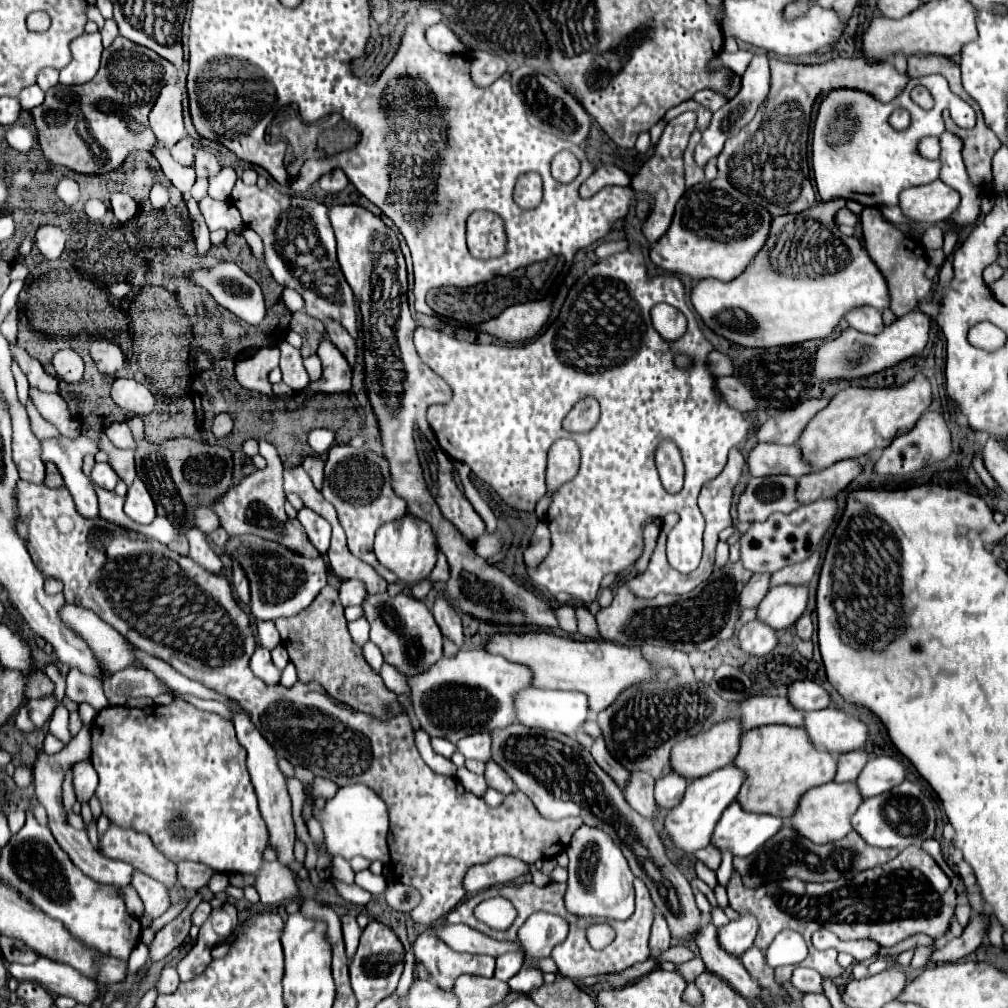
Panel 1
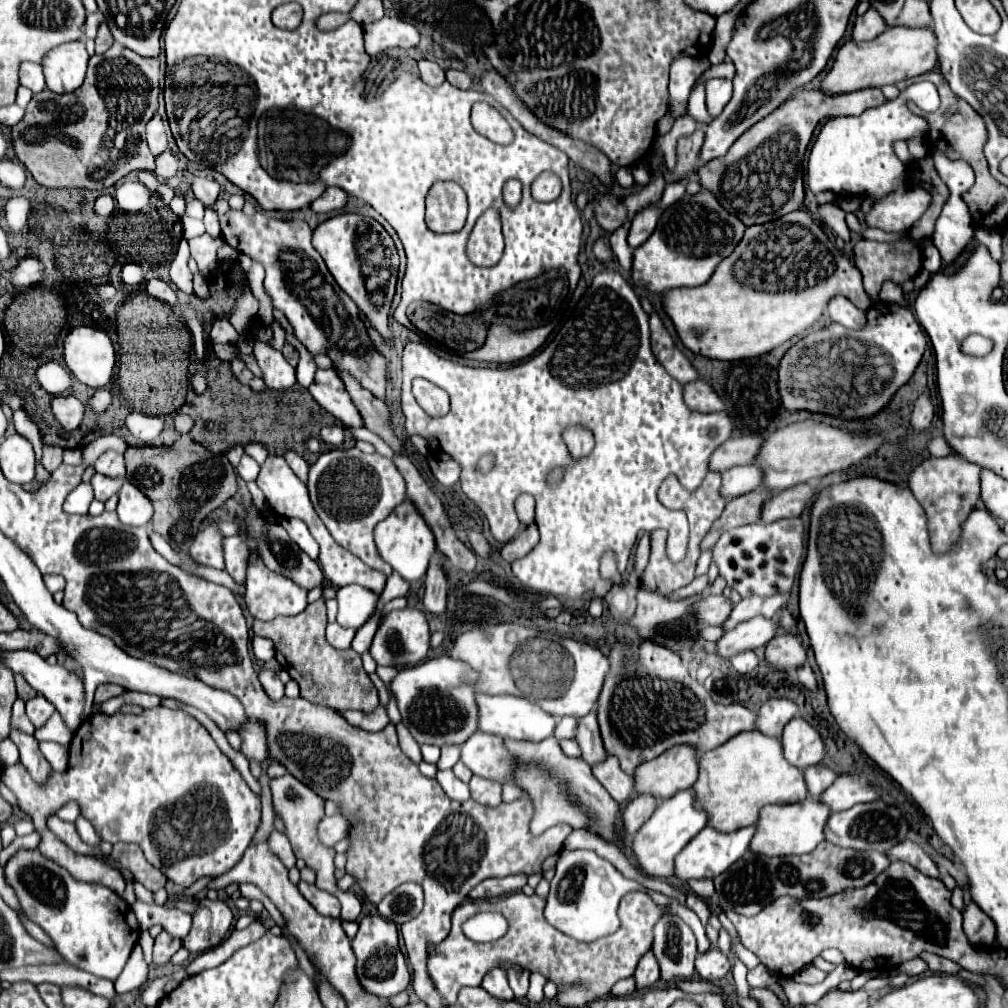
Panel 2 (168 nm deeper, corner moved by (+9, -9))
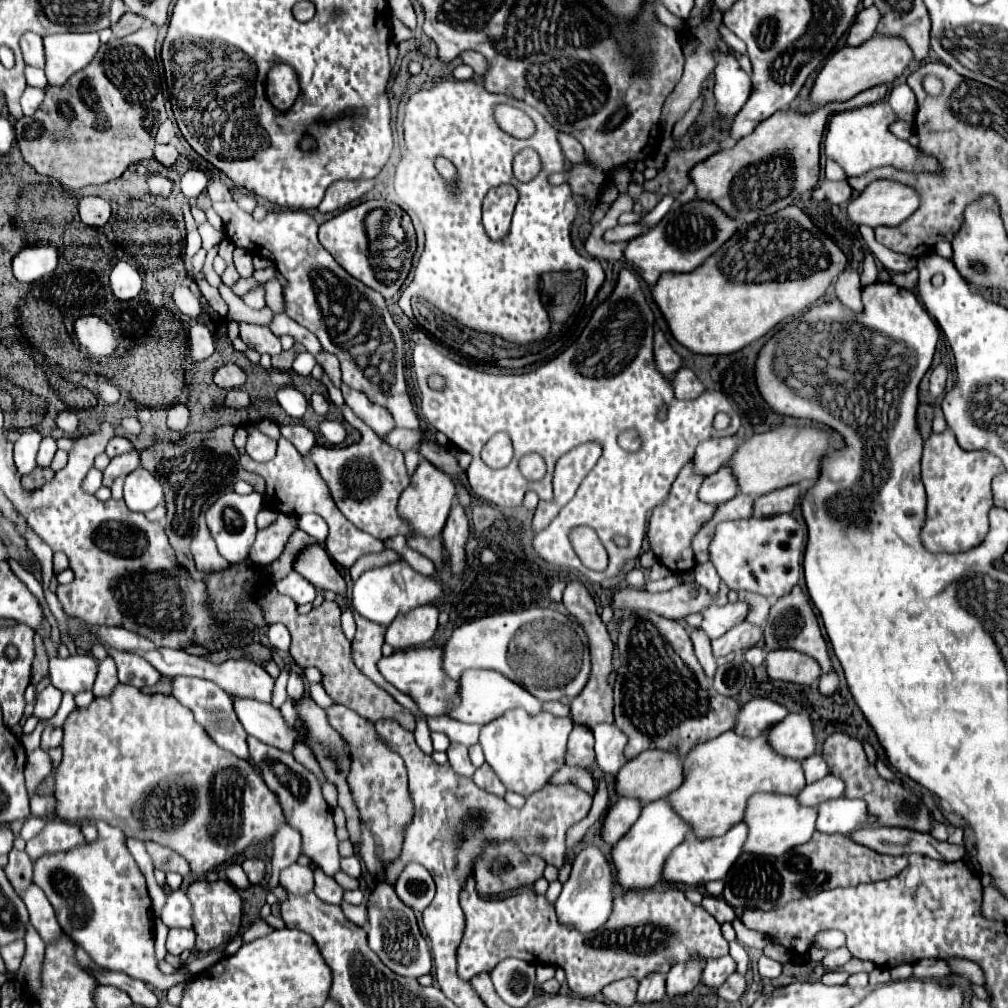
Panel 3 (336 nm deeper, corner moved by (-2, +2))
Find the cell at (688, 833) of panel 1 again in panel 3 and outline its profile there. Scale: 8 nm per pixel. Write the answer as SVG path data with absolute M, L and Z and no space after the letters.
M664 799L644 805L638 821L612 849L610 861L616 869L614 879L616 879L618 887L622 887L622 889L652 889L660 881L660 873L662 873L666 857L670 855L670 851L676 845L680 845L686 839L688 833L690 833L690 825L684 819L680 819Z

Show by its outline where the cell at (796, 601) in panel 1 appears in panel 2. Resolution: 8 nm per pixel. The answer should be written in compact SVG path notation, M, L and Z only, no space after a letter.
M751 618L737 624L733 630L725 632L725 636L717 642L719 656L729 658L743 650L763 648L775 634L779 632L779 622L775 618Z

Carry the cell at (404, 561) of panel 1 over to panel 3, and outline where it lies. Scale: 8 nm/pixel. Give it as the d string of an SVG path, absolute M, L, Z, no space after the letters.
M422 459L410 479L410 485L406 487L406 491L400 497L398 513L410 523L410 531L414 531L416 535L436 537L442 533L442 527L454 505L454 499L456 499L456 489L454 489L452 477L446 475L444 471L440 471L438 467L434 467L430 461Z

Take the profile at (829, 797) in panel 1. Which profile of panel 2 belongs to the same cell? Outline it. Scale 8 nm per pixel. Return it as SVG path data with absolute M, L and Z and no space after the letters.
M805 798L795 804L773 804L761 810L761 818L757 822L757 832L751 840L751 850L765 856L787 856L787 854L803 854L813 852L817 844L825 840L825 822L829 820L829 806L821 804L817 798Z

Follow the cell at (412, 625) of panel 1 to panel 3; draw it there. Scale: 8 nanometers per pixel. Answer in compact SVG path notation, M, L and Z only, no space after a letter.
M422 605L412 609L406 617L400 615L392 625L386 627L386 643L396 651L424 645L432 639L438 627L438 609L436 605Z

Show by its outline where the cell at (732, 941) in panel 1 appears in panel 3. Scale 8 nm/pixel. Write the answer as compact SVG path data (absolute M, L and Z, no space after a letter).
M730 955L720 959L708 959L702 971L702 983L710 989L718 989L734 971L736 971L736 963Z

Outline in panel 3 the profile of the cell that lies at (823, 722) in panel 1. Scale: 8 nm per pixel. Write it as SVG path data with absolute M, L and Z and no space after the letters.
M790 713L766 735L770 747L784 757L804 759L814 753L814 729L808 715Z

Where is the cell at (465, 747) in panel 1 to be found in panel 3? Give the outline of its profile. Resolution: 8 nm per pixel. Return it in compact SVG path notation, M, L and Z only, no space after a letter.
M506 711L500 719L482 727L480 743L484 747L486 763L494 769L498 779L506 789L530 797L540 791L550 777L564 765L566 741L574 723L570 717L554 717L552 713L542 711L540 715L528 715L526 711Z

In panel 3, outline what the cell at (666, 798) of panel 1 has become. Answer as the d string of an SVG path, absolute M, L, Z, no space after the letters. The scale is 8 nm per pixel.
M620 797L608 811L604 817L604 823L600 827L600 837L608 843L608 845L616 845L620 837L624 837L624 833L636 823L638 815L642 811L642 805L636 799L626 799Z

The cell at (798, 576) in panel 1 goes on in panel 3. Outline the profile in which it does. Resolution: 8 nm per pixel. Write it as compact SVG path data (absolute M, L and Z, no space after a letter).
M742 601L728 603L724 607L712 605L702 613L702 629L710 639L716 639L726 631L730 631L736 623L742 623L746 613L748 613L748 605Z

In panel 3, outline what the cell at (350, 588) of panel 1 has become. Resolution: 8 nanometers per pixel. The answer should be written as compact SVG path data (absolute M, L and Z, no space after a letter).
M396 561L384 567L374 567L364 571L352 589L352 605L354 609L380 625L392 623L392 619L396 619L396 615L406 615L408 611L412 611L412 607L418 605L426 605L426 603L436 603L436 599L444 597L444 587L434 579L434 577L426 577L420 575L418 571L412 571L412 567L408 563Z

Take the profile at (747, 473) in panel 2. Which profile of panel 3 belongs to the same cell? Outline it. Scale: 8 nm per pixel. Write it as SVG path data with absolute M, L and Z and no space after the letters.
M720 469L702 481L698 499L704 503L722 505L722 503L730 501L736 493L738 493L738 485L736 485L736 479L732 477L730 469Z

